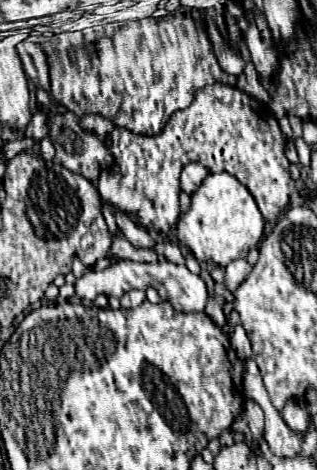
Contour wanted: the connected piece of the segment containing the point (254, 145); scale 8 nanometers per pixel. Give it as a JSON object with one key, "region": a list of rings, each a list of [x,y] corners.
{"region":[[[207,85],[195,91],[193,103],[187,109],[173,113],[173,119],[169,119],[161,135],[135,135],[123,127],[115,127],[109,149],[117,161],[111,171],[101,171],[97,189],[99,195],[119,211],[137,213],[145,227],[167,233],[175,227],[181,213],[179,175],[187,163],[197,161],[211,173],[227,171],[235,175],[253,193],[267,221],[267,229],[273,229],[295,191],[285,147],[287,139],[267,105],[237,87]]]}

